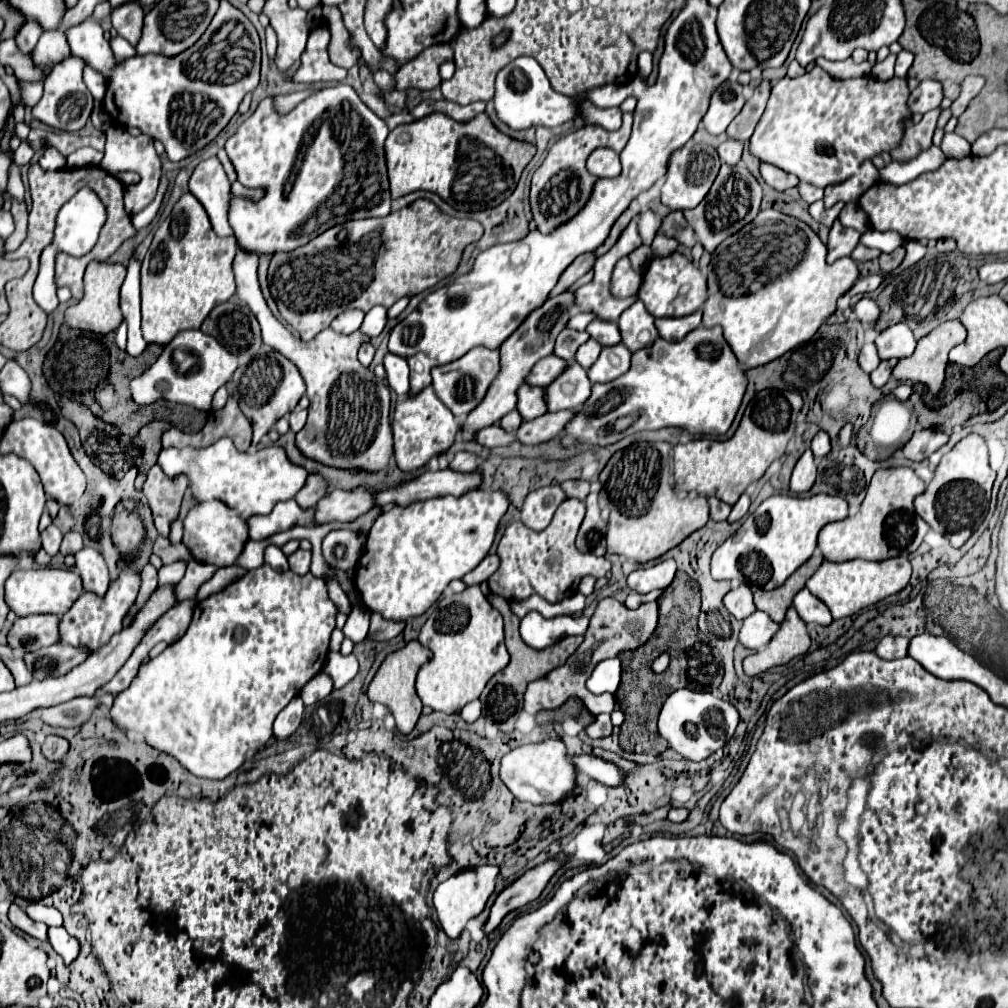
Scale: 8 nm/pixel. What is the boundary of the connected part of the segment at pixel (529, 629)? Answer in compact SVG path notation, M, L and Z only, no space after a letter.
M529 611L521 619L521 637L533 649L545 649L557 643L561 637L583 635L587 631L587 625L589 625L589 619L583 615L545 619L537 611Z

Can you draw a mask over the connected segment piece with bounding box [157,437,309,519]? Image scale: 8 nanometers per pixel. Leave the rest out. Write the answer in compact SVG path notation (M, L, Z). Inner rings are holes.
M229 437L219 439L209 449L163 449L157 463L169 477L185 473L197 501L209 497L221 499L231 509L237 509L245 519L253 515L269 515L279 501L295 499L309 477L307 469L295 465L283 447L265 447L255 455L249 455L237 451Z

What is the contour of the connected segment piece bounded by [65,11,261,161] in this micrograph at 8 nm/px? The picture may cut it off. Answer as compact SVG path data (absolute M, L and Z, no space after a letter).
M217 11L209 31L177 57L135 55L123 61L115 59L109 41L103 37L103 29L95 21L75 25L65 37L71 53L85 57L85 61L105 77L107 93L103 109L111 121L125 129L141 129L143 135L165 145L171 161L181 161L209 145L227 127L233 115L237 115L243 97L259 85L259 35L253 25L243 23L241 17L237 17L235 25L243 25L243 31L231 31L223 37L223 31L219 31L223 21L219 21Z

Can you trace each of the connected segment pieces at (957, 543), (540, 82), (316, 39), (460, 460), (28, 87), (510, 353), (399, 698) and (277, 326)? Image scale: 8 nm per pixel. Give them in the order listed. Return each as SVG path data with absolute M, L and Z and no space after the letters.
M971 433L943 455L941 463L935 469L935 477L927 485L925 493L915 499L915 511L929 523L933 531L947 535L953 547L961 547L983 523L989 511L993 481L995 471L991 471L989 467L987 443L981 435Z
M519 57L499 71L493 101L499 121L503 121L513 131L525 131L529 127L559 127L567 121L575 121L577 117L583 119L585 125L603 125L603 129L615 131L621 127L623 115L619 107L599 109L585 99L577 101L575 97L557 93L545 77L545 71L533 57Z
M327 23L317 25L309 33L307 47L301 55L299 67L291 73L291 81L295 83L329 83L343 81L347 77L347 69L341 69L329 61L329 41L331 33Z
M457 453L449 467L459 473L471 473L477 467L477 457L473 453Z
M23 83L23 105L37 105L37 101L43 95L43 85L41 83Z
M565 291L557 297L551 297L549 301L545 301L545 305L541 305L541 309L535 309L533 313L529 313L529 317L525 317L525 321L521 323L521 329L517 329L517 333L513 333L513 337L509 337L509 341L505 341L505 345L501 345L501 349L499 349L501 369L499 369L499 375L495 377L495 381L491 383L485 399L465 419L465 427L463 427L465 441L471 441L477 429L497 423L503 415L507 415L509 411L515 409L519 385L525 381L525 377L529 375L529 371L533 369L533 365L537 361L541 361L543 357L549 357L553 353L557 335L567 327L569 319L575 313L579 313L579 309L577 309L577 305L573 305L573 291Z
M409 641L403 649L387 655L387 659L379 667L377 675L373 677L373 681L367 689L367 695L373 703L381 703L391 709L391 713L397 721L397 729L403 735L409 735L415 729L417 719L421 715L421 699L415 693L415 677L417 677L417 671L421 669L421 665L425 665L429 659L431 659L429 649L425 649L419 641Z
M237 245L237 255L233 261L237 297L255 313L261 325L263 343L271 345L287 359L291 359L301 371L307 385L307 397L311 401L309 419L297 433L297 447L307 457L331 467L365 467L371 473L381 471L393 455L389 427L389 387L383 379L375 377L373 369L363 367L357 359L359 345L363 341L369 341L369 337L361 331L355 331L351 335L333 333L331 327L321 331L309 343L291 335L283 327L283 323L271 315L261 295L257 281L257 263L259 257L255 253L245 253L245 249Z

